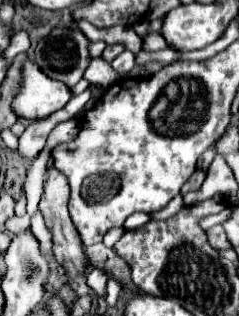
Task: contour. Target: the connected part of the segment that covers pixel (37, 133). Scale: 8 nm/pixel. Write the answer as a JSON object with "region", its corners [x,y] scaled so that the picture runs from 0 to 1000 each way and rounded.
{"region":[[[385,272],[360,278],[343,297],[310,304],[310,310],[293,316],[293,335],[276,335],[276,342],[226,354],[218,367],[201,367],[201,373],[176,380],[176,386],[126,392],[126,399],[100,411],[100,424],[84,430],[75,481],[84,481],[84,494],[109,506],[117,525],[134,525],[142,500],[151,500],[159,481],[184,468],[209,411],[218,411],[234,392],[251,392],[251,386],[268,386],[268,380],[285,380],[285,373],[310,373],[310,361],[385,310],[377,297],[385,297]]]}

